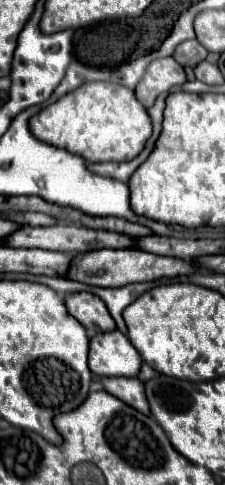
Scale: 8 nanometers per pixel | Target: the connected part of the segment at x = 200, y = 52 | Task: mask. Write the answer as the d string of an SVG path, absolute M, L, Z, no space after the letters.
M190 39L190 41L184 41L176 47L174 51L174 59L182 65L182 67L196 67L200 61L204 61L208 55L208 51L196 41L196 39Z

